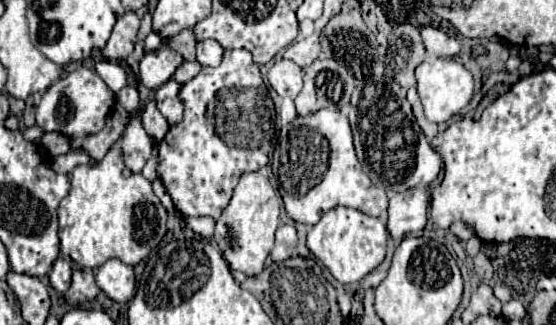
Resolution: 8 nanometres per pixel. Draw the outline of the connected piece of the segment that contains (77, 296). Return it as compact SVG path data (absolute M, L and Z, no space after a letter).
M76 270L72 274L72 284L68 292L64 294L64 300L74 308L74 306L84 306L86 302L92 302L98 296L100 288L94 282L92 270Z

